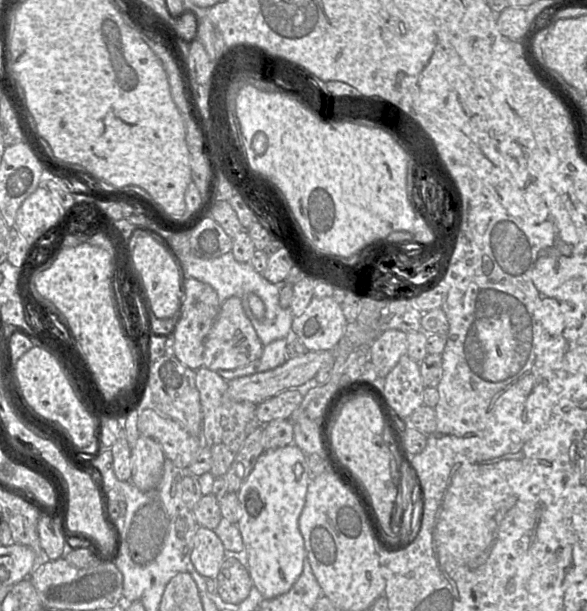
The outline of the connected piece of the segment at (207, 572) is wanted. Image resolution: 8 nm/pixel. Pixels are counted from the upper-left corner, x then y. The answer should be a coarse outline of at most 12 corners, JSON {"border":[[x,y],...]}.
{"border":[[199,527],[190,559],[196,571],[215,579],[226,550],[214,530]]}

